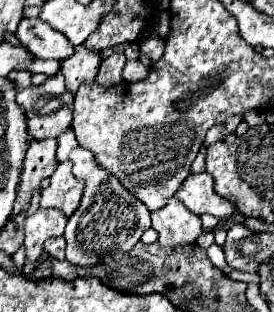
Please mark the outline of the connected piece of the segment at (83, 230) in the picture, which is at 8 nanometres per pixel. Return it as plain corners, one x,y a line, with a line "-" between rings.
72,129
64,131
58,137
58,161
72,161
76,179
86,179
84,197
80,207
68,219
64,237
66,237
66,259
74,265
86,267
100,263
106,255
116,251
130,251
142,237
142,233
150,227
150,211
140,203
128,189
110,175
104,167
100,167
92,153
80,147

